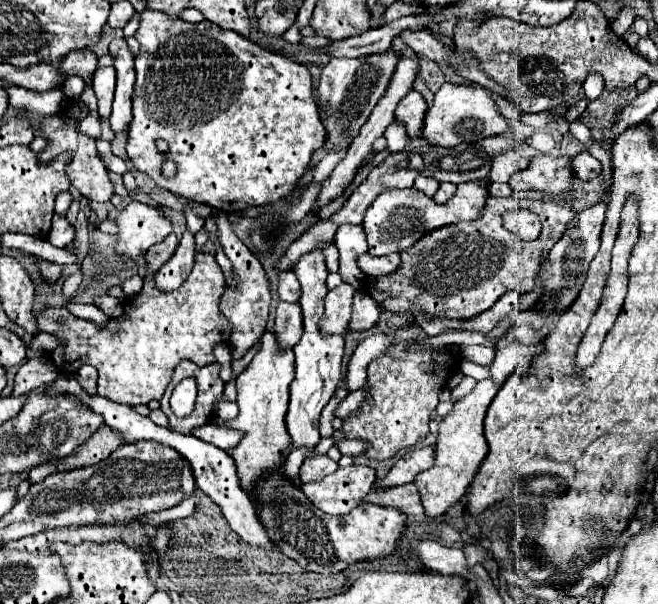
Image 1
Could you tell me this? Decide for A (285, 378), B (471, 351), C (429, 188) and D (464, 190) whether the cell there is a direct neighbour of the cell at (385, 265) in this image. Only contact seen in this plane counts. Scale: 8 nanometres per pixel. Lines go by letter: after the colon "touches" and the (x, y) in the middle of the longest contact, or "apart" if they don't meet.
A: apart
B: apart
C: apart
D: touches (381, 256)

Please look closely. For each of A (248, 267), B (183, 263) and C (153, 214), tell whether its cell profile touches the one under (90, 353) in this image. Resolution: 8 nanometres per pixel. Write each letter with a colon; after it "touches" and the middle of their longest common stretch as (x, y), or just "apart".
A: touches (225, 316)
B: touches (165, 264)
C: touches (158, 243)

